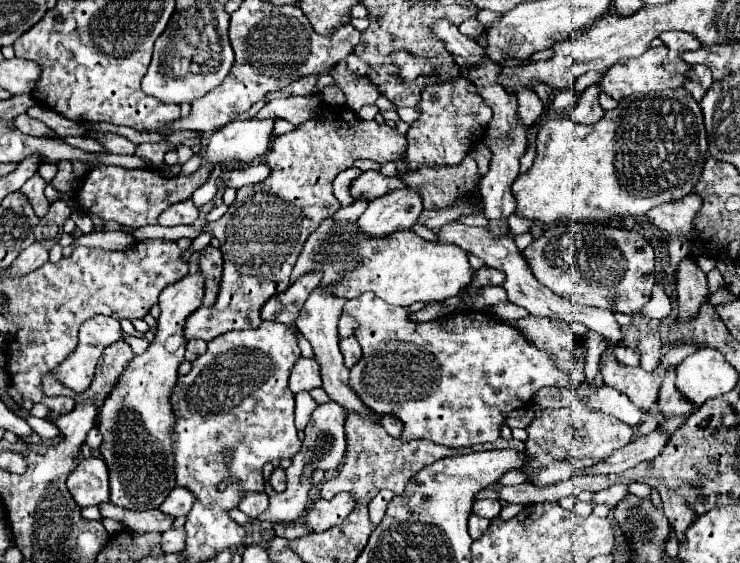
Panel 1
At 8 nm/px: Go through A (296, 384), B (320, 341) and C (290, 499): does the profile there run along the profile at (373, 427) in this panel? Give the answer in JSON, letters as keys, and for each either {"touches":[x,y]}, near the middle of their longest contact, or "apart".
{"A":"apart","B":{"touches":[360,416]},"C":{"touches":[345,436]}}

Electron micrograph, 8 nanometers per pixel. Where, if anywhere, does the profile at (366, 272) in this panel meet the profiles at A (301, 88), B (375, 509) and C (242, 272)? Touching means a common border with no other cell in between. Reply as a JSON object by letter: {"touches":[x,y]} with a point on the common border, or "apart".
{"A":"apart","B":"apart","C":{"touches":[302,248]}}

